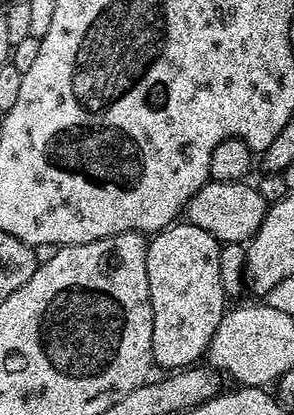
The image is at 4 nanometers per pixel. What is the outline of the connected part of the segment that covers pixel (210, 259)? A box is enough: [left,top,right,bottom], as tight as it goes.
[147,221,227,369]

